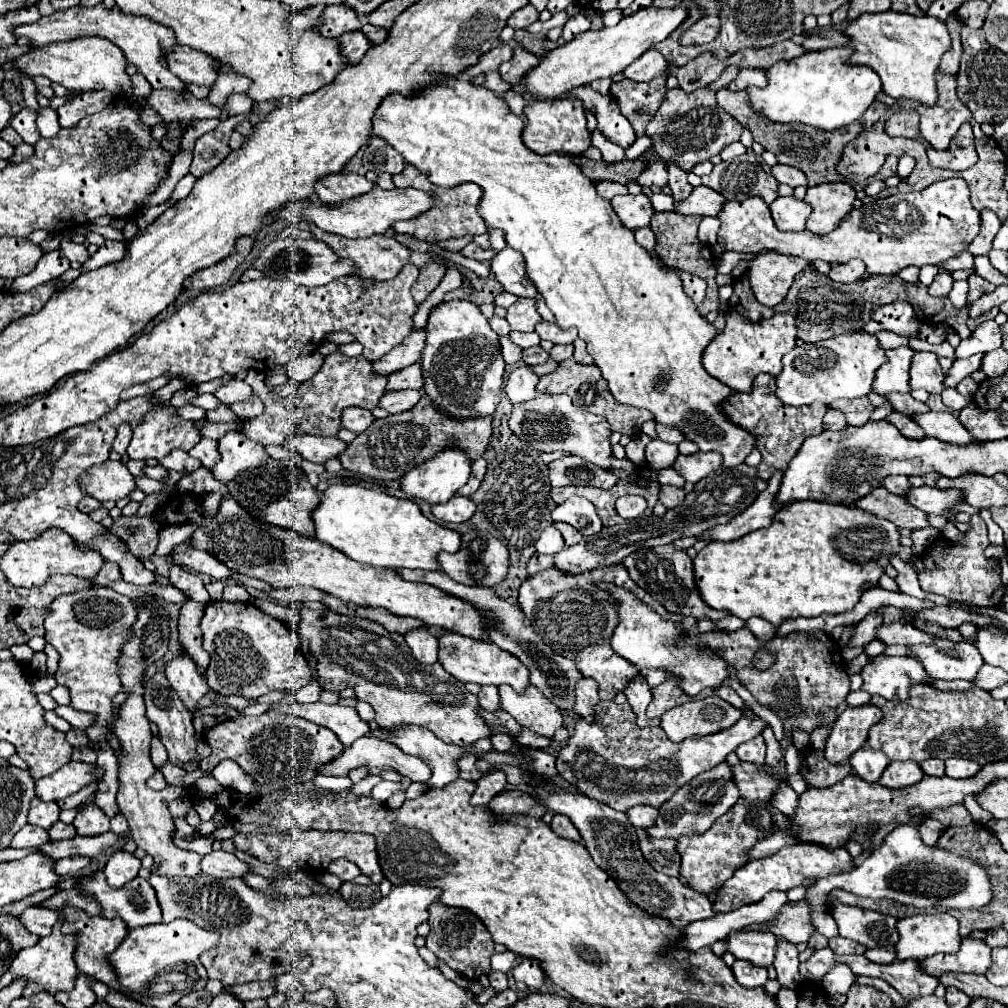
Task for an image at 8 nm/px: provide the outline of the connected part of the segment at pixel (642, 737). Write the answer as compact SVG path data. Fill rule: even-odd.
M601 700L597 714L593 714L593 722L585 722L583 718L575 722L573 736L557 756L557 772L565 780L575 782L575 786L579 786L585 796L605 802L613 810L627 812L637 804L659 808L675 794L681 784L725 762L729 752L733 752L739 744L761 736L767 726L769 724L759 716L741 718L731 728L717 734L689 738L681 744L675 744L659 726L639 728L629 702L615 704L613 700Z

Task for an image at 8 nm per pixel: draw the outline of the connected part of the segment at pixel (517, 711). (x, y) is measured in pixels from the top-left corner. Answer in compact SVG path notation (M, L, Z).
M501 684L499 696L505 712L509 712L521 726L531 728L545 738L553 738L555 730L563 724L561 710L553 706L553 702L547 702L541 690L537 690L533 684L525 688L525 694L517 694L511 686Z

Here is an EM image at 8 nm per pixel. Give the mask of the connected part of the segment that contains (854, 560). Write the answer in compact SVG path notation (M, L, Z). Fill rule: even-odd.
M801 500L787 504L767 528L749 532L733 542L709 542L693 558L693 574L701 598L711 608L727 610L743 620L757 616L781 626L783 620L789 618L841 614L851 610L863 594L863 584L877 584L879 576L885 574L883 568L875 564L887 564L889 556L899 552L899 546L899 532L889 520L859 508L847 508L845 504Z

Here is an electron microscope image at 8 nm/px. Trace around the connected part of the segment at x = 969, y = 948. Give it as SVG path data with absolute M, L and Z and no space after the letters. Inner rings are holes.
M965 938L955 954L935 954L919 962L919 968L935 978L947 972L971 972L985 974L991 966L991 948L973 938Z

